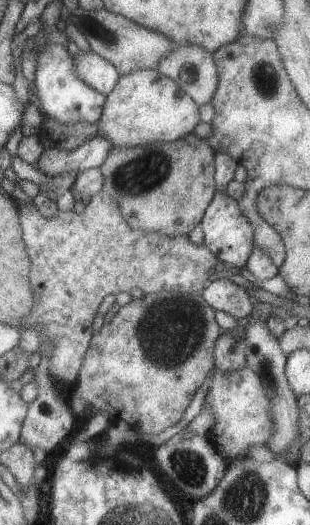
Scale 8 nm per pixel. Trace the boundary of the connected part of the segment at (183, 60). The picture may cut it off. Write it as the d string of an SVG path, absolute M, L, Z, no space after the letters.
M179 46L157 62L159 74L170 78L201 106L211 102L218 76L213 53L203 46Z

